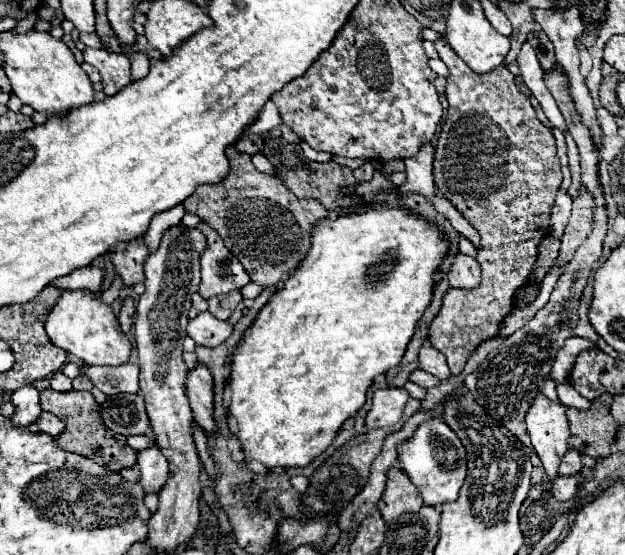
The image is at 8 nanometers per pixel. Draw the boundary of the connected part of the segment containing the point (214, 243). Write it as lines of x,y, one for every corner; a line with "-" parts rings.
198,223
198,231
206,235
208,243
208,249
200,255
202,283
198,293
210,299
214,295
224,295
228,291
242,289
246,283
250,283
244,265
226,249
222,239
206,223

